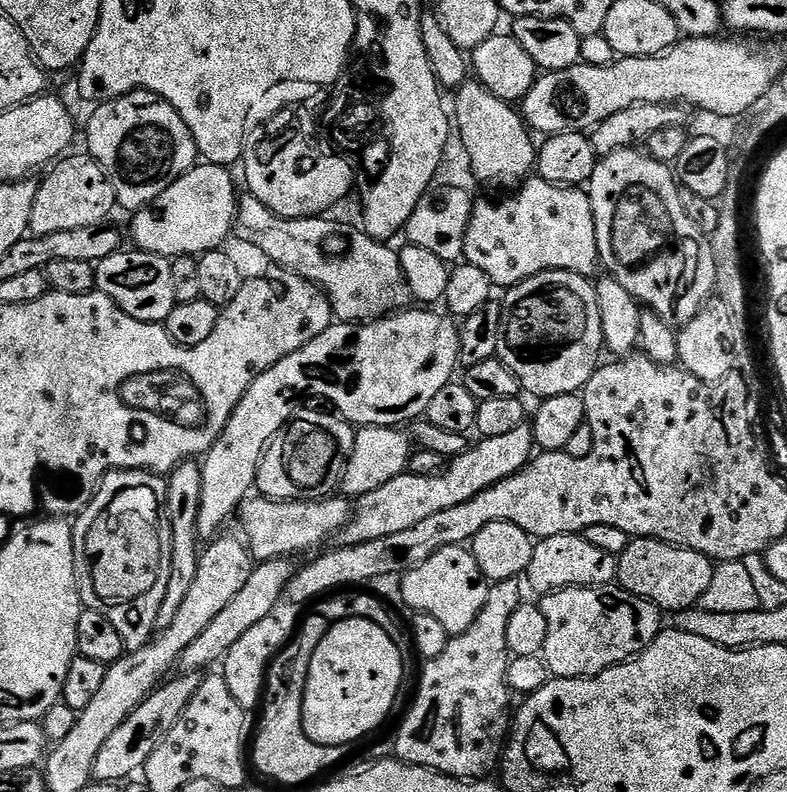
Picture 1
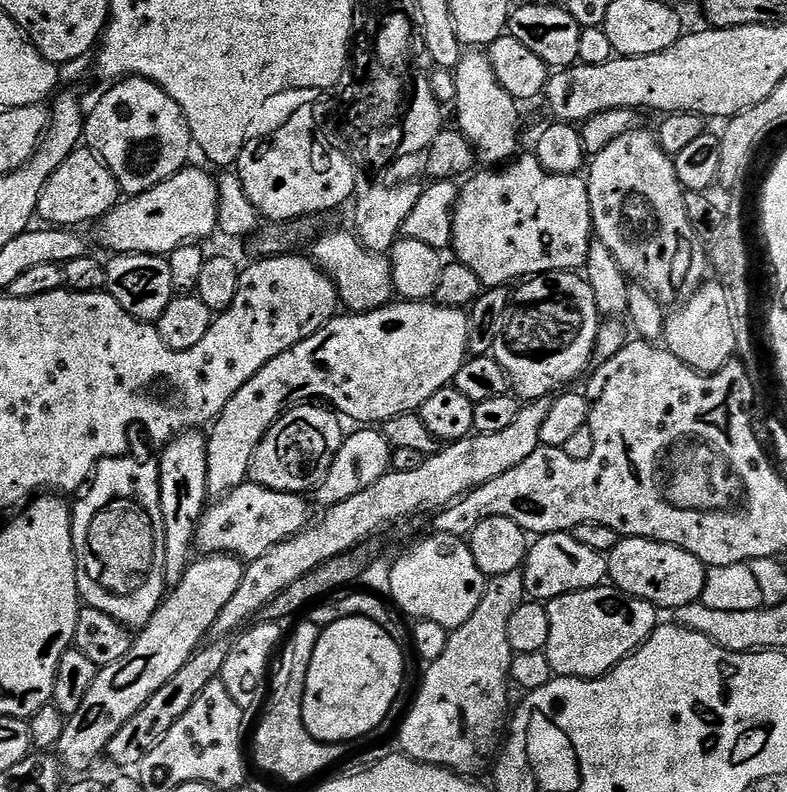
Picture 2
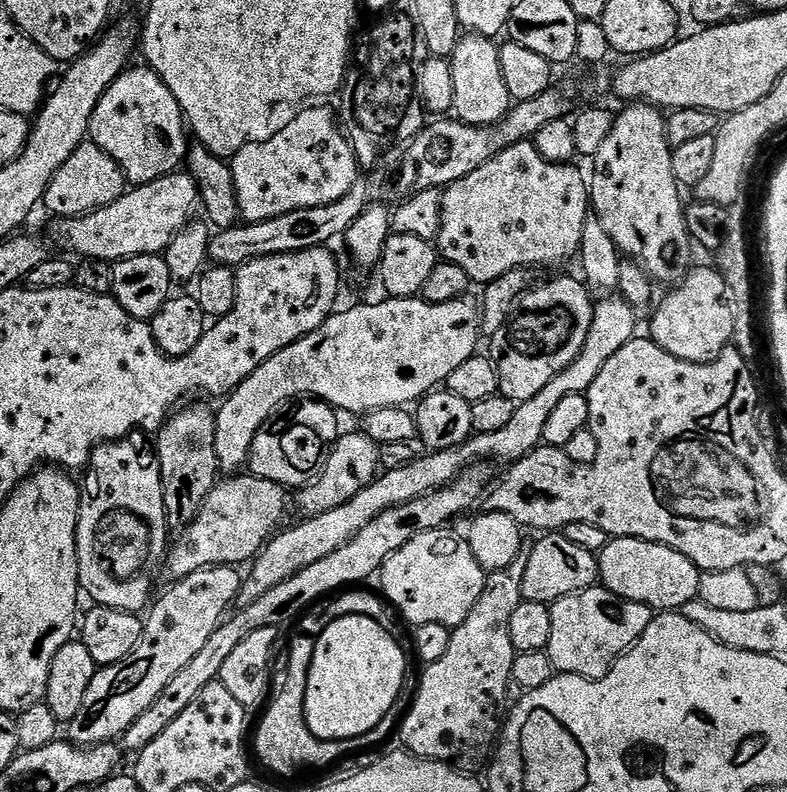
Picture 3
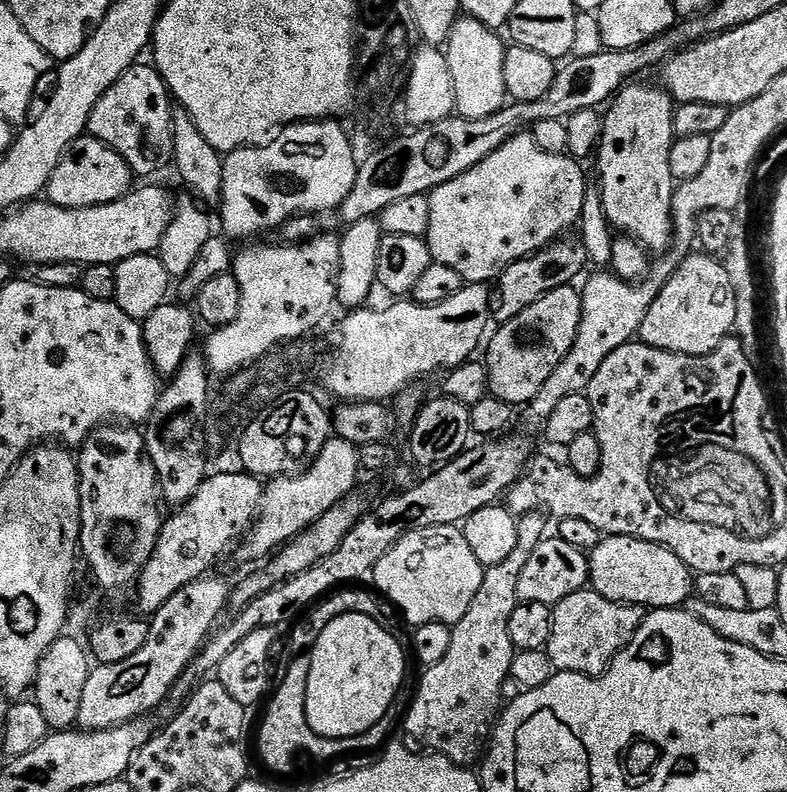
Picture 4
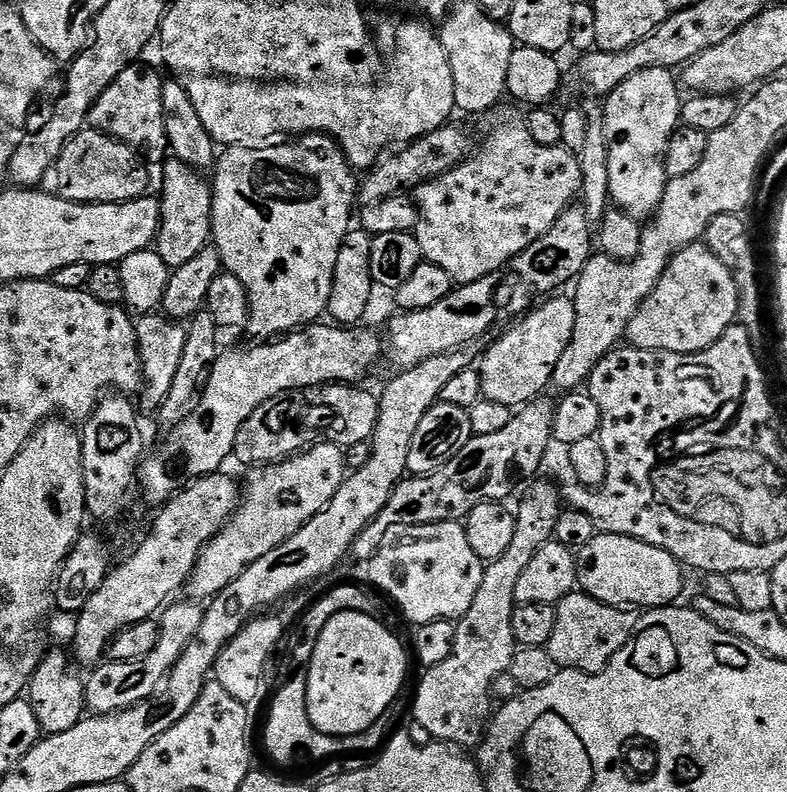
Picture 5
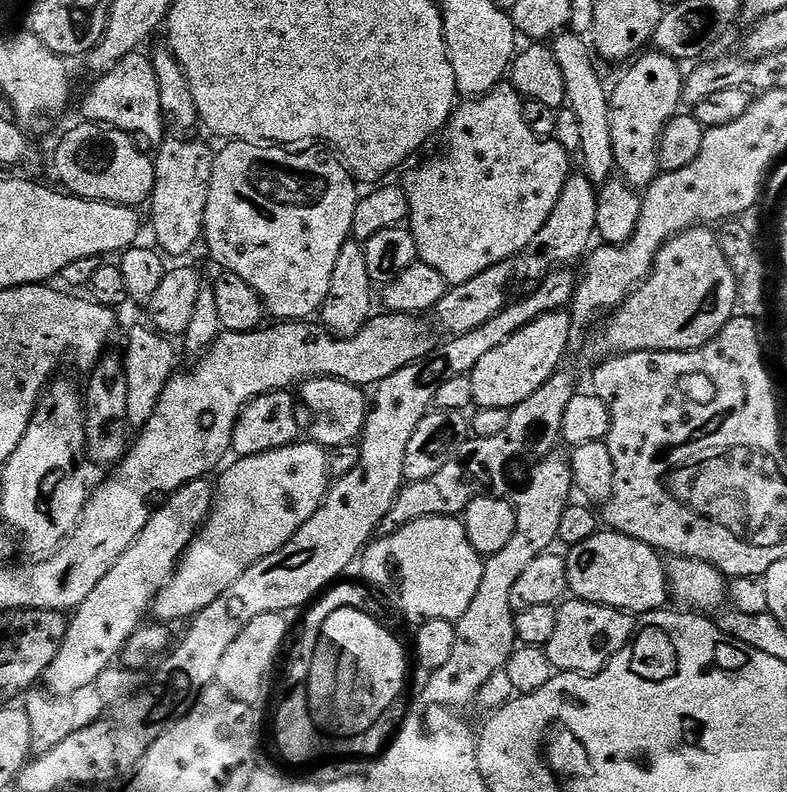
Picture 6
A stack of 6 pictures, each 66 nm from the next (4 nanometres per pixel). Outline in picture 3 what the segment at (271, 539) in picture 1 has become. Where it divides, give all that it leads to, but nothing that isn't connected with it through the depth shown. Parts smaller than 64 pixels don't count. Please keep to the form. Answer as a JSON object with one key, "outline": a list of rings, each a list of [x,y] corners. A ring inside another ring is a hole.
{"outline":[[[251,474],[228,478],[225,484],[224,481],[217,483],[210,490],[194,522],[189,528],[183,529],[177,535],[180,537],[177,540],[175,537],[169,547],[166,553],[166,572],[168,568],[172,580],[177,582],[207,568],[247,565],[264,551],[264,545],[285,523],[283,520],[284,511],[288,508],[288,496],[289,493],[282,485]]]}

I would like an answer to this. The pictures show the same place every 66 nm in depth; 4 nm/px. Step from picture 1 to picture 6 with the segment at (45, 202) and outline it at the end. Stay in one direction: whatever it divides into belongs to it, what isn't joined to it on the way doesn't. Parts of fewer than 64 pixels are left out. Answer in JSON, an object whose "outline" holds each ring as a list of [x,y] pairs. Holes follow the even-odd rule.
{"outline":[[[83,122],[60,145],[56,148],[56,176],[61,180],[63,187],[67,189],[73,196],[80,196],[83,200],[105,200],[108,204],[123,204],[125,206],[140,206],[140,203],[147,201],[152,195],[154,190],[154,178],[156,177],[156,166],[151,155],[147,156],[142,149],[141,145],[137,143],[135,139],[127,132],[120,132],[116,128],[110,128],[107,126],[101,126],[95,122]]]}

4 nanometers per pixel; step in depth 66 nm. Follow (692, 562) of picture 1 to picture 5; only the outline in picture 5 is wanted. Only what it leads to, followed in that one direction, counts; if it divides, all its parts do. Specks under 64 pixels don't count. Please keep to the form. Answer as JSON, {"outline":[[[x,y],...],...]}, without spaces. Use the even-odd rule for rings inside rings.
{"outline":[[[597,534],[578,552],[579,587],[593,600],[613,606],[637,604],[643,610],[655,610],[679,601],[676,599],[684,588],[684,576],[680,571],[680,561],[666,550],[629,536]]]}

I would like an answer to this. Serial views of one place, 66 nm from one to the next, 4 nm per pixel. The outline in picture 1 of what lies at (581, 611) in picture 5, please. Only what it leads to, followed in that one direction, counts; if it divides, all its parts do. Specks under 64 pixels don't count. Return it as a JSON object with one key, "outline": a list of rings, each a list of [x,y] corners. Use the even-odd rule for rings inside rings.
{"outline":[[[619,586],[564,588],[561,592],[547,593],[539,605],[542,614],[546,614],[546,646],[542,655],[549,673],[562,680],[583,680],[602,674],[615,664],[624,664],[646,650],[646,646],[650,646],[650,642],[654,642],[654,638],[662,631],[661,609]]]}

